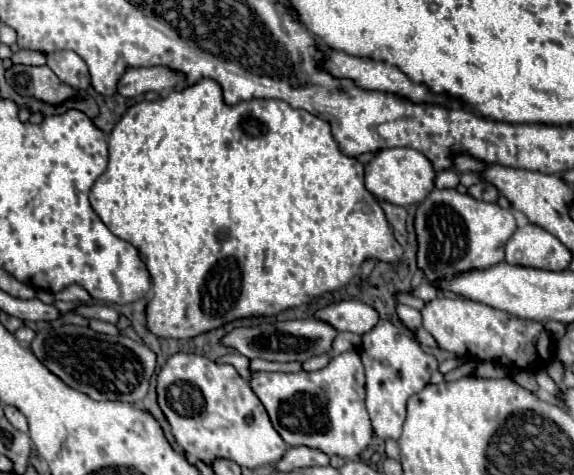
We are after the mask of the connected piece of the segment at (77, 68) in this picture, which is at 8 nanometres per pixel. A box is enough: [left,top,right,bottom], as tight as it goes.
[46,51,90,89]

